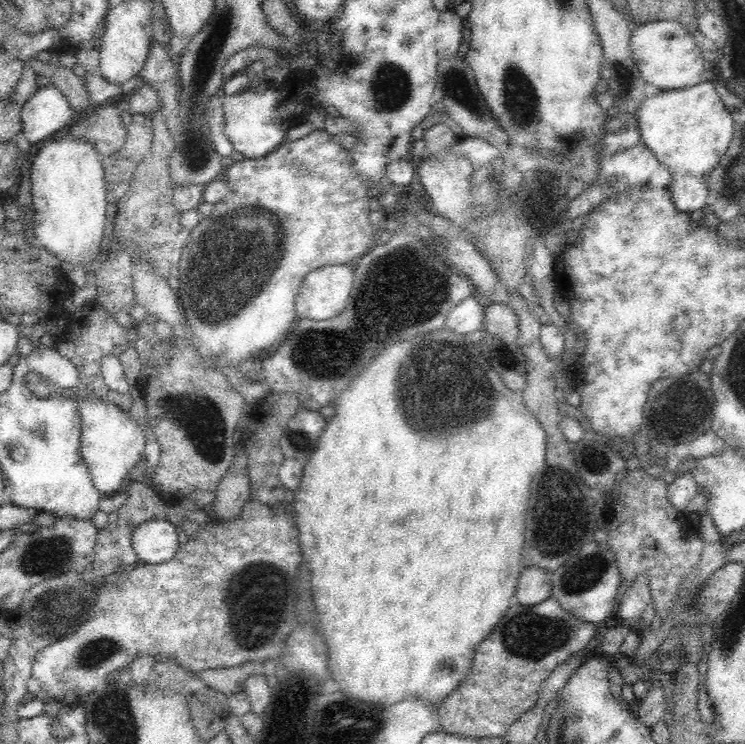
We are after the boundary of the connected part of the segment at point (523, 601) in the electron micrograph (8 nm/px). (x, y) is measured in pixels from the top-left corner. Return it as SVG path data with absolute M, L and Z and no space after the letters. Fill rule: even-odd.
M525 567L517 585L514 602L520 605L536 605L551 597L547 574L535 567Z

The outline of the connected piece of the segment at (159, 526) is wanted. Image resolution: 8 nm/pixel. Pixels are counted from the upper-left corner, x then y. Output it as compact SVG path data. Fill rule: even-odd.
M171 519L149 520L131 534L131 545L141 564L163 564L179 547L177 524Z

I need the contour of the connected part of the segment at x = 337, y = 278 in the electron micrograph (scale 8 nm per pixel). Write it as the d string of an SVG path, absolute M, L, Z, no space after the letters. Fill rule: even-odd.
M348 264L323 266L309 272L296 296L297 318L330 320L346 308L352 292L354 268Z

